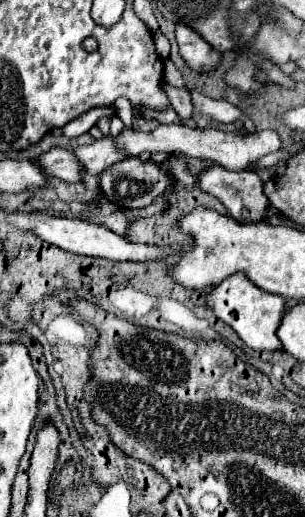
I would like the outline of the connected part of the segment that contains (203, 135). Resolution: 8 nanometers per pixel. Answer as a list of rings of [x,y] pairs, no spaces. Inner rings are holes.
[[[161,124],[151,132],[141,132],[135,128],[123,128],[117,136],[109,134],[109,140],[125,154],[125,156],[139,156],[143,152],[165,152],[165,154],[187,154],[201,160],[217,162],[229,170],[245,170],[251,168],[259,158],[265,154],[277,152],[281,148],[281,138],[275,130],[261,130],[255,134],[241,134],[241,132],[225,132],[219,128],[189,128],[183,124]]]

